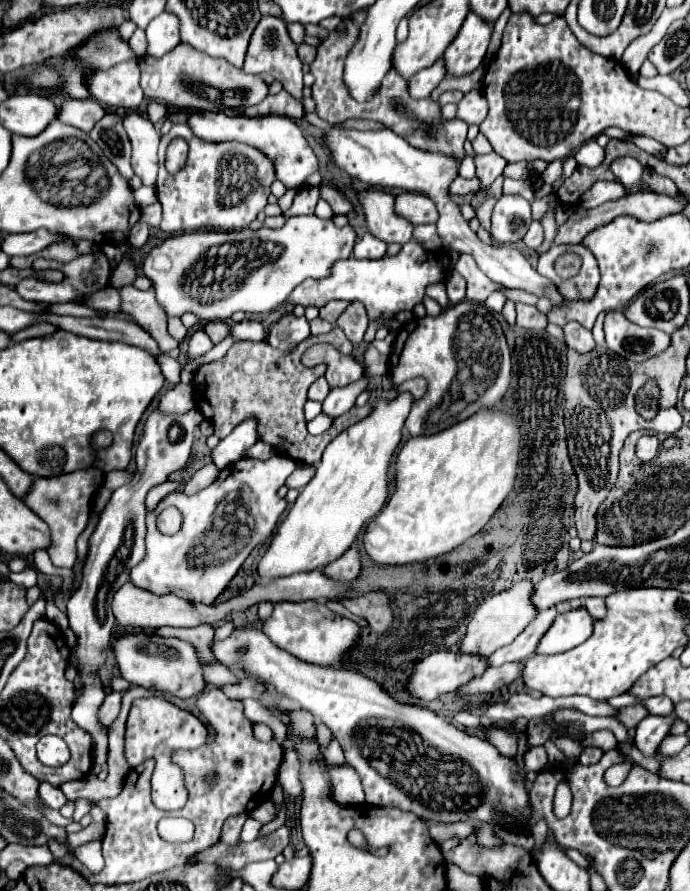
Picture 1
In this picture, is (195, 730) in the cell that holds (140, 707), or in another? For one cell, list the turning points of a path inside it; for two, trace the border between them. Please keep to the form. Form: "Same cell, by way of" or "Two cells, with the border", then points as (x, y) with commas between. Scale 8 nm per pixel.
Same cell, by way of (195, 739)

